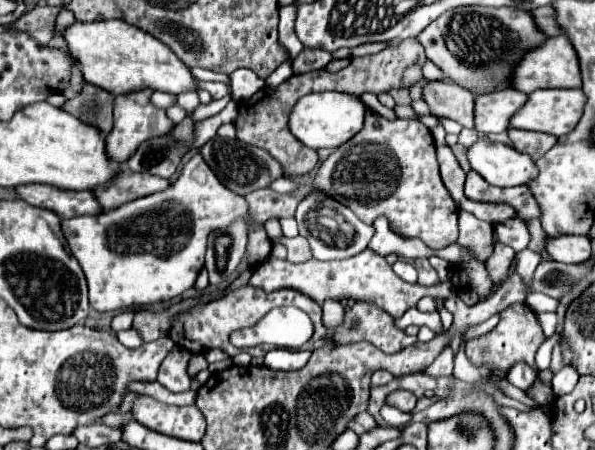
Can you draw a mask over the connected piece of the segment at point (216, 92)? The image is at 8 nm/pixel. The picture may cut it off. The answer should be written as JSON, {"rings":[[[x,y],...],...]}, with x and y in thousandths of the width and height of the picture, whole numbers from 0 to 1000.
{"rings":[[[338,184],[334,193],[351,202],[358,220],[371,220],[371,216],[378,216],[385,207],[385,189],[382,184]]]}

